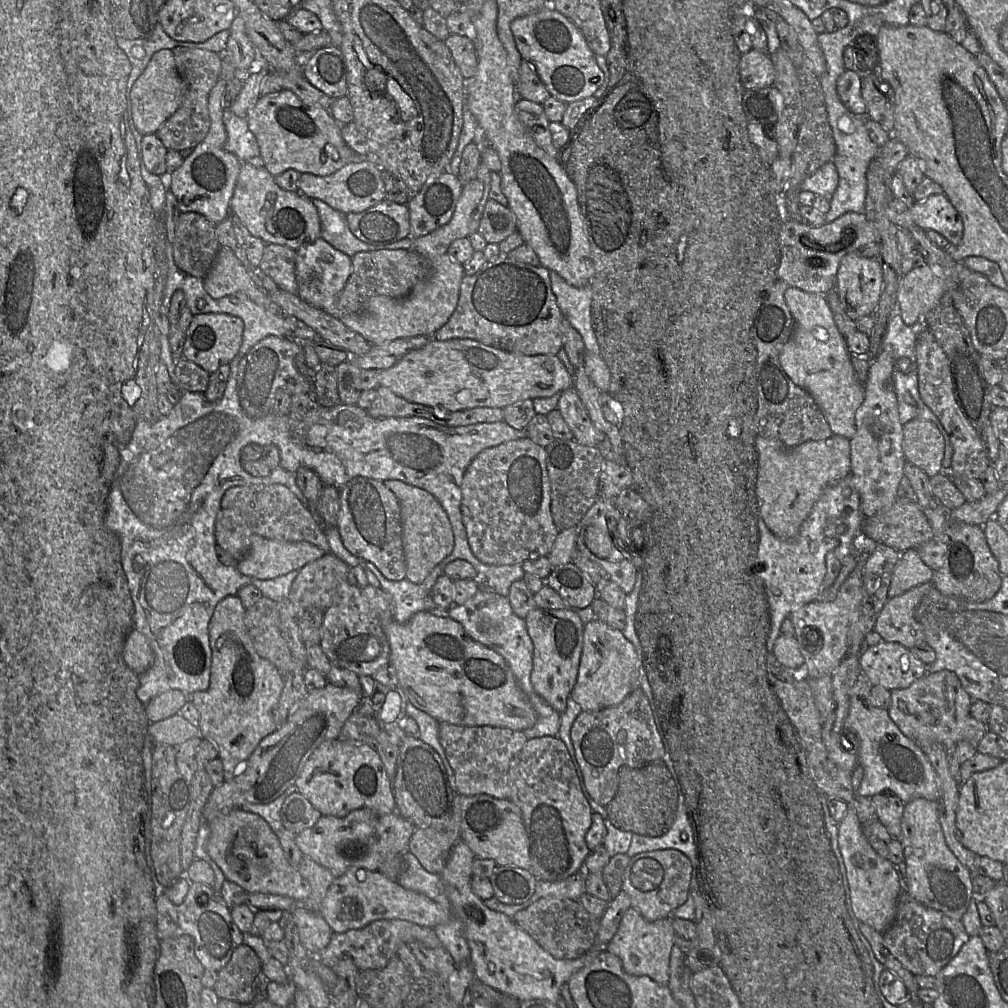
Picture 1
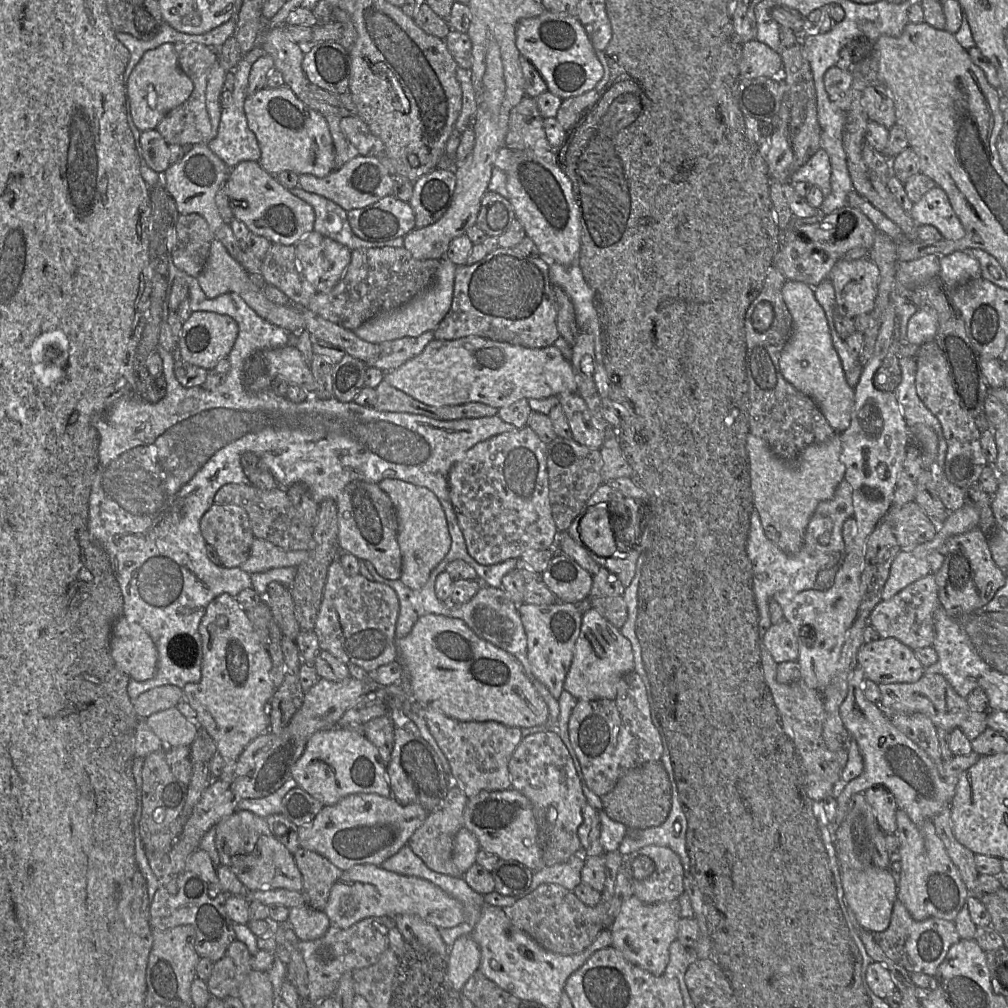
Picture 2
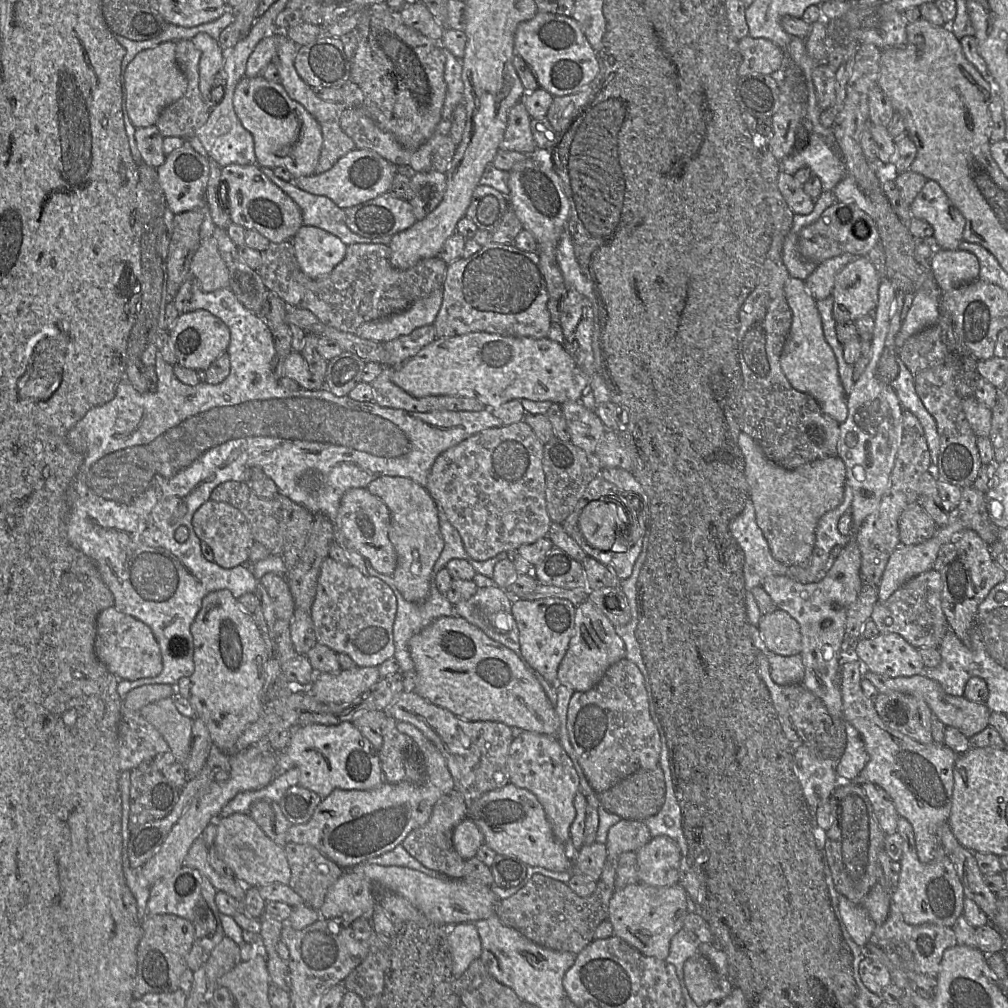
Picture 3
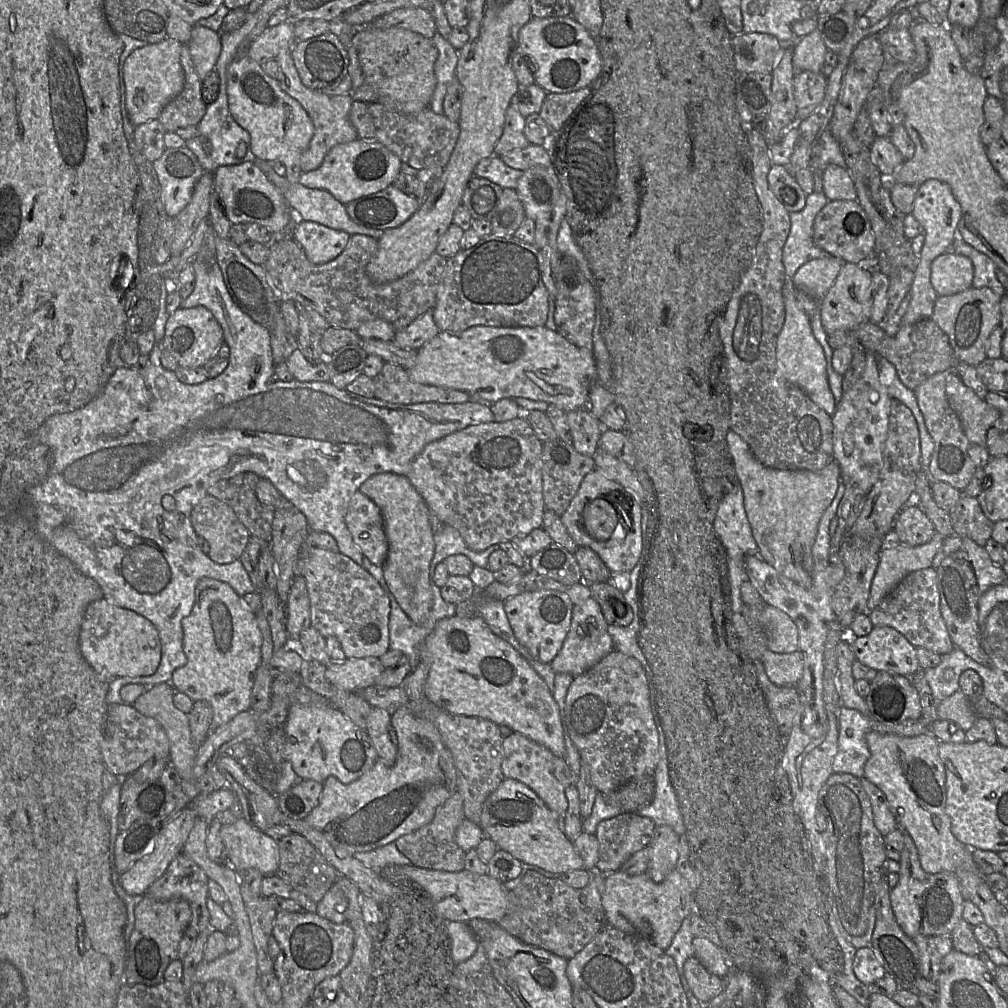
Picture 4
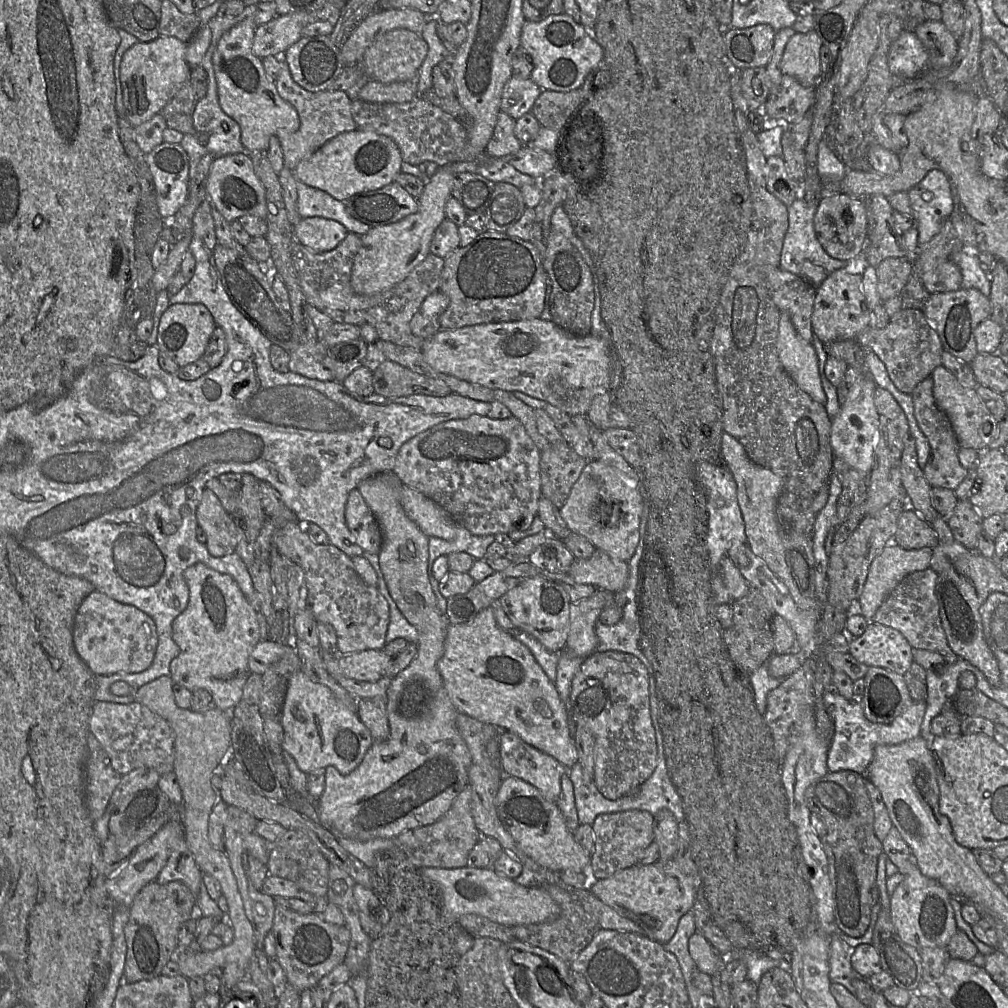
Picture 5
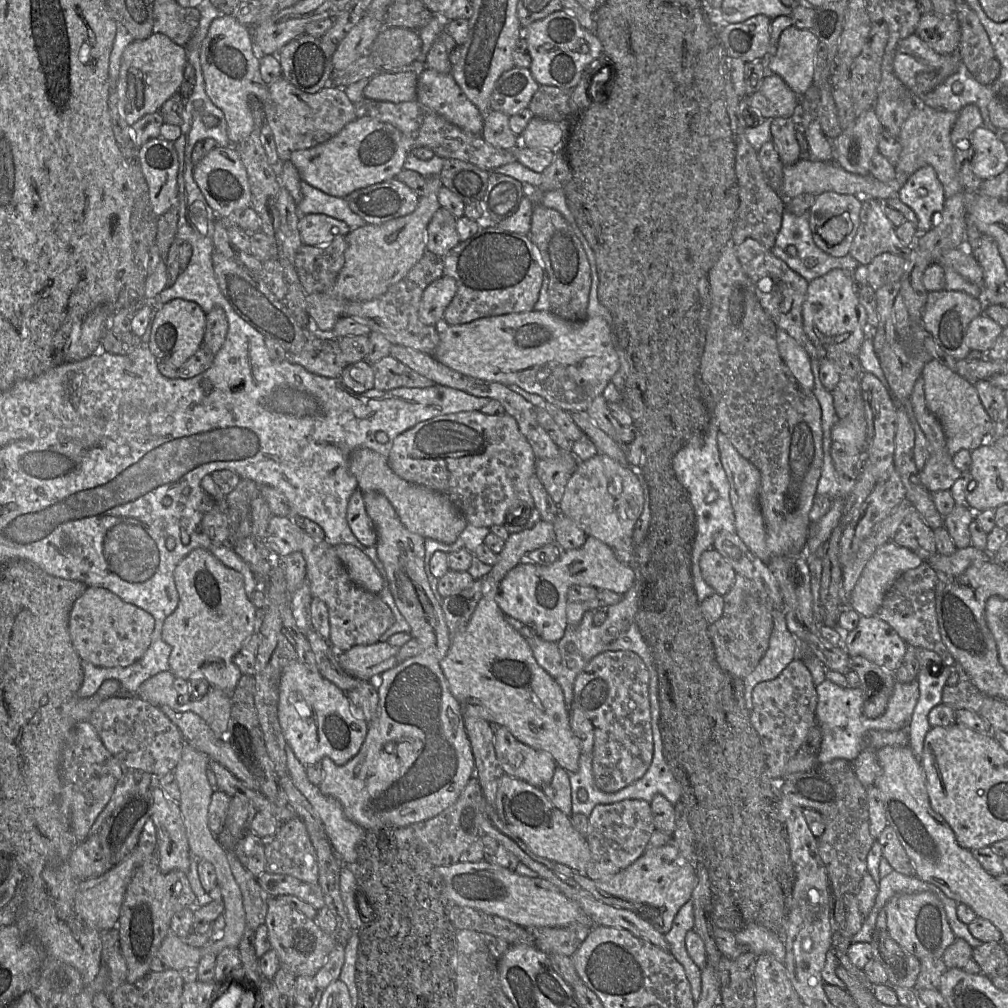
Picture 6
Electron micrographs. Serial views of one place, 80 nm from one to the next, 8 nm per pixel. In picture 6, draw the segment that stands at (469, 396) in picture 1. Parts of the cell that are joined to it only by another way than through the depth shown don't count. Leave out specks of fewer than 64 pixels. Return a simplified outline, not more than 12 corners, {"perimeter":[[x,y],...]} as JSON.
{"perimeter":[[604,318],[449,326],[433,357],[587,411],[620,367]]}

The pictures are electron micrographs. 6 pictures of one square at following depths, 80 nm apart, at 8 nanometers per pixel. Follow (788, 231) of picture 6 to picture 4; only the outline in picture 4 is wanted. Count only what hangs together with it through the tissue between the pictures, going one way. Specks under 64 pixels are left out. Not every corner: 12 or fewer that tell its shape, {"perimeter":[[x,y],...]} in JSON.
{"perimeter":[[807,196],[790,213],[782,253],[787,279],[806,262],[832,256],[813,242],[815,217],[828,201]]}

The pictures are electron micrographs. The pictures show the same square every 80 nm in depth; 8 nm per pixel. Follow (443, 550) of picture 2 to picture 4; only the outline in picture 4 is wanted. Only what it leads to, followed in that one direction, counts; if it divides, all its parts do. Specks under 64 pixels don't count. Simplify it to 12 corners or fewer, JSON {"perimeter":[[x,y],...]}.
{"perimeter":[[406,476],[359,491],[381,510],[385,581],[416,625],[433,605],[431,510]]}

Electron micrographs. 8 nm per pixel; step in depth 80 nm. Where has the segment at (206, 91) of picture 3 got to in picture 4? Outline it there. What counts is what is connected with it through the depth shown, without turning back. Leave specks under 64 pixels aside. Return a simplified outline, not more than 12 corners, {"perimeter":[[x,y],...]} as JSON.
{"perimeter":[[194,25],[187,43],[202,81],[221,53],[220,33]]}

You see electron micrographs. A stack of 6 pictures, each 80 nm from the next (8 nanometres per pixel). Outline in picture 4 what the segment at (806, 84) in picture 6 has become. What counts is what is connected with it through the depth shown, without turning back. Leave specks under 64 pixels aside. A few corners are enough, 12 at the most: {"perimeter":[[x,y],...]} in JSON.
{"perimeter":[[817,28],[796,39],[796,71],[821,72],[827,49]]}

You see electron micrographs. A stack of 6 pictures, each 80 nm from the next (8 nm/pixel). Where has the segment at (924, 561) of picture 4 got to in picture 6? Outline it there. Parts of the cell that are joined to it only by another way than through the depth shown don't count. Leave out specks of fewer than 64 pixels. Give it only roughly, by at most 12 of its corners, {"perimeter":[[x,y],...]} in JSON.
{"perimeter":[[892,540],[870,557],[849,607],[874,616],[904,572],[924,561]]}

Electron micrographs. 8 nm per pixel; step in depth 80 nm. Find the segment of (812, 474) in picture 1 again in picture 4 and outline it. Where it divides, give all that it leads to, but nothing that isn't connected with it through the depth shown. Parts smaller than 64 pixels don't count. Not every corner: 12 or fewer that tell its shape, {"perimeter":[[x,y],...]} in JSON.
{"perimeter":[[726,441],[758,556],[810,587],[820,518],[841,481],[762,465]]}

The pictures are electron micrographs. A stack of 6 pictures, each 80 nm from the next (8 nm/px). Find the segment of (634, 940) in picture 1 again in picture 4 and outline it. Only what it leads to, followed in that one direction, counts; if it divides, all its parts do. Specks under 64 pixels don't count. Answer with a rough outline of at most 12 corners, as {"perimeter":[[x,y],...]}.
{"perimeter":[[677,869],[605,874],[607,924],[665,951],[694,913]]}

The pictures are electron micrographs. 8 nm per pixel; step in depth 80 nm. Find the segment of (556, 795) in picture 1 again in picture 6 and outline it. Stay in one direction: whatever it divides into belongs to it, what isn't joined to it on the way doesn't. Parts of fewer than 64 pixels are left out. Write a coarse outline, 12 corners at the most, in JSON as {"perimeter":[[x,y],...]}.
{"perimeter":[[503,726],[494,748],[504,774],[539,788],[558,766]]}

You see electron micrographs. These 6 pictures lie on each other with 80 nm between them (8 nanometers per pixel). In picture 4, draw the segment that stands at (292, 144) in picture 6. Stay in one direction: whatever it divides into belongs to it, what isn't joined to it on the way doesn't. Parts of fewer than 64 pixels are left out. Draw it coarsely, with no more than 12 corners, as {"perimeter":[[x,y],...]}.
{"perimeter":[[281,49],[279,86],[303,107],[314,134],[300,157],[315,170],[334,146],[358,139],[350,95],[306,87],[290,49]]}

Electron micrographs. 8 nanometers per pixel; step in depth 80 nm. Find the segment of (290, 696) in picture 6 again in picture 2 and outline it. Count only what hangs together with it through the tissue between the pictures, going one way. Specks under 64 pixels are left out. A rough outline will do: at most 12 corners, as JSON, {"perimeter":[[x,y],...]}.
{"perimeter":[[314,733],[292,767],[332,806],[351,794],[391,797],[386,765],[363,733]]}

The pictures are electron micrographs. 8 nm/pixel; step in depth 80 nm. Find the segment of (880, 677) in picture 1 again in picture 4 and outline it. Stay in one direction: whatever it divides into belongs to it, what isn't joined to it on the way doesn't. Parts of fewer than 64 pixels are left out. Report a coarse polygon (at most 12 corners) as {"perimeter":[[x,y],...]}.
{"perimeter":[[892,627],[852,637],[858,661],[876,671],[911,677],[916,647]]}

